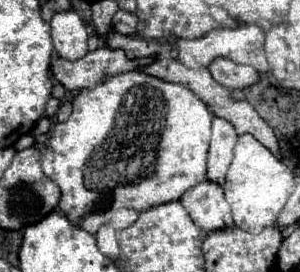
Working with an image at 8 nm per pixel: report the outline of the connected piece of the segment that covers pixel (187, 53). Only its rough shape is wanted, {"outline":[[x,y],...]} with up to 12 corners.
{"outline":[[256,23],[178,39],[178,61],[190,69],[216,57],[270,71],[264,31]]}

